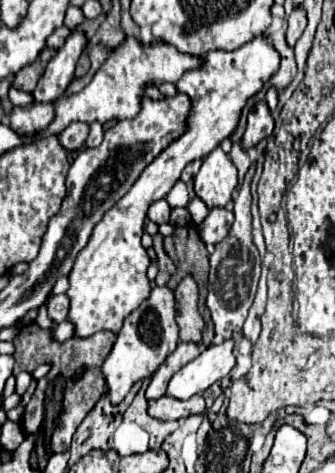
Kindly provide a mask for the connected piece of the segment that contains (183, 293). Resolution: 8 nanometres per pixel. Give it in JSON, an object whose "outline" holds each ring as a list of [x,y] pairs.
{"outline":[[[191,276],[183,278],[181,284],[175,288],[177,300],[177,324],[179,324],[179,338],[183,342],[201,342],[203,318],[197,310],[197,284]]]}

